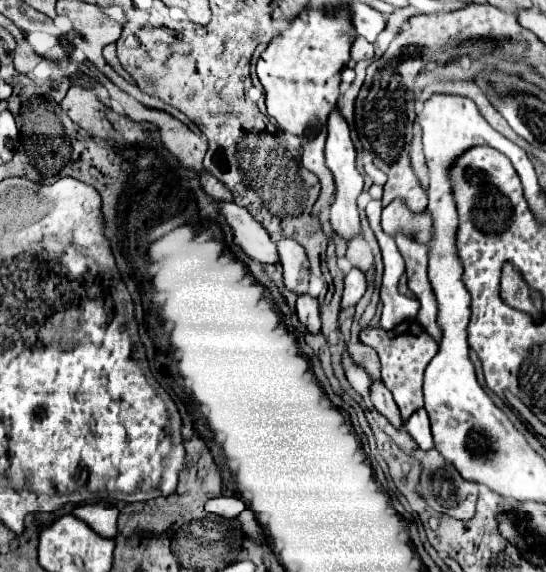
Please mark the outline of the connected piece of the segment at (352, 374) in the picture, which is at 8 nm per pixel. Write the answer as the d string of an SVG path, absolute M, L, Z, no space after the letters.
M347 352L343 354L343 366L345 366L345 374L347 374L347 380L349 380L351 388L353 388L353 390L355 390L367 404L371 404L371 402L369 402L371 378L365 374L363 368L359 368L359 366L355 366L355 364L351 362L351 358L349 358Z

